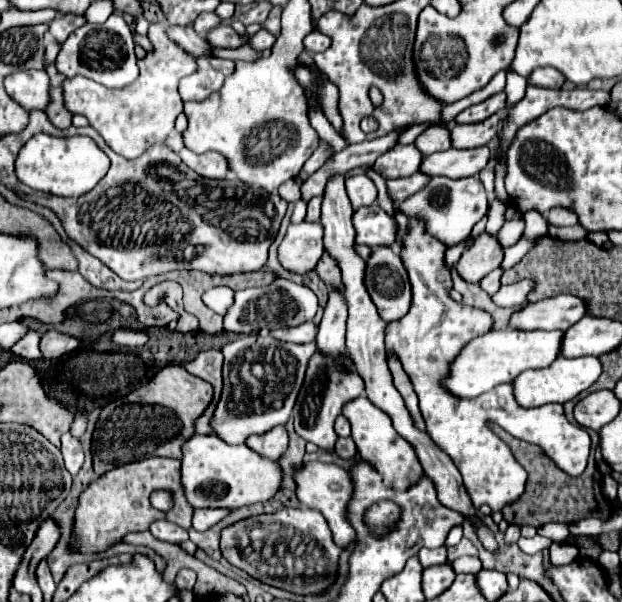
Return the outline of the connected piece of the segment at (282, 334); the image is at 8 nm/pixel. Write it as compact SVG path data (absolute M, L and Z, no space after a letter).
M304 322L304 324L294 326L294 328L272 328L270 334L282 342L306 344L306 342L312 342L316 338L316 326L314 326L314 322Z

